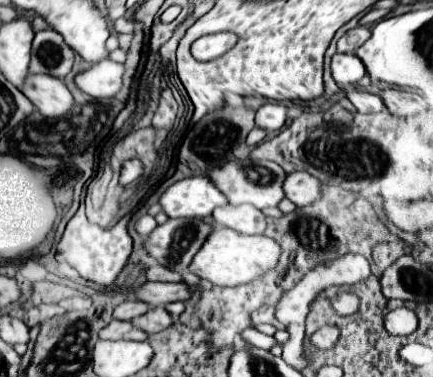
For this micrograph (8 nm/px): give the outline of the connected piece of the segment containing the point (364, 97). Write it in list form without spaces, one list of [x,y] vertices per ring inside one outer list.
[[[357,89],[347,91],[347,99],[355,105],[359,113],[375,113],[375,111],[385,109],[383,101],[377,95],[371,95],[367,91],[357,91]]]

